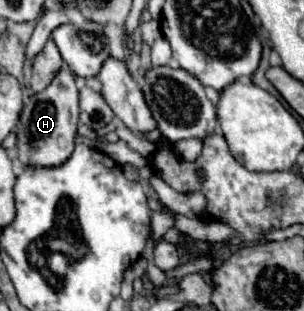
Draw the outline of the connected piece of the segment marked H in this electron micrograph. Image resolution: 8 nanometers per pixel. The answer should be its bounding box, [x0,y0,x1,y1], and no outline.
[16,64,78,166]

